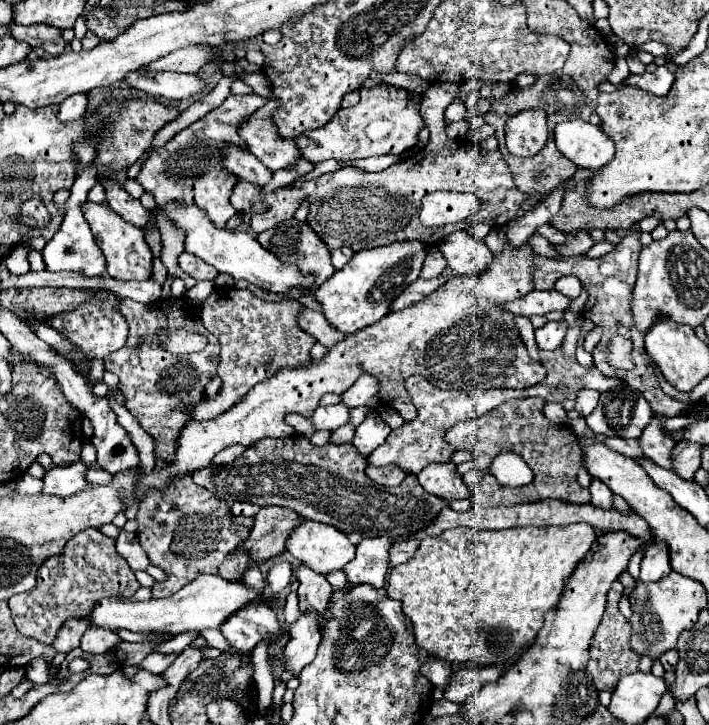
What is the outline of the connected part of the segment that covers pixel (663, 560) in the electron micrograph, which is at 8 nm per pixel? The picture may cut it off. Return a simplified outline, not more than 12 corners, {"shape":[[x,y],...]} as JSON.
{"shape":[[665,543],[645,549],[639,581],[651,583],[671,573]]}

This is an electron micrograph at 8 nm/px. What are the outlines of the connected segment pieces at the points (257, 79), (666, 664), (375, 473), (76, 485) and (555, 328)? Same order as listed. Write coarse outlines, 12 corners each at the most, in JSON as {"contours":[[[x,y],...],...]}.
{"contours":[[[243,73],[241,81],[253,93],[265,97],[271,93],[269,79],[263,73]],[[678,651],[665,652],[659,661],[665,671],[674,671],[679,660]],[[367,467],[379,485],[401,485],[409,475],[399,467]],[[81,461],[51,467],[43,493],[71,497],[91,489]],[[549,321],[537,329],[539,349],[559,349],[567,323]]]}

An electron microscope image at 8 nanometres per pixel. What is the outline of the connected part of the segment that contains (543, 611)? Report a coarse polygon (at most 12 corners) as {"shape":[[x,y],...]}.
{"shape":[[447,529],[391,569],[429,657],[505,665],[595,539]]}

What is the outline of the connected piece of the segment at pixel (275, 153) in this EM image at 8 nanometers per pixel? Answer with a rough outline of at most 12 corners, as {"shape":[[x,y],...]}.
{"shape":[[269,99],[239,125],[249,151],[271,171],[301,155],[273,125],[279,99]]}

